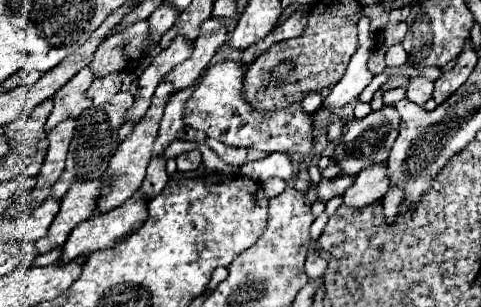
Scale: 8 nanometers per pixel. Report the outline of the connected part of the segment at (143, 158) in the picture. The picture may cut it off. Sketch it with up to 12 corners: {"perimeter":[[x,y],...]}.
{"perimeter":[[162,81],[148,113],[118,145],[98,211],[122,205],[140,189],[152,145],[174,93]]}

